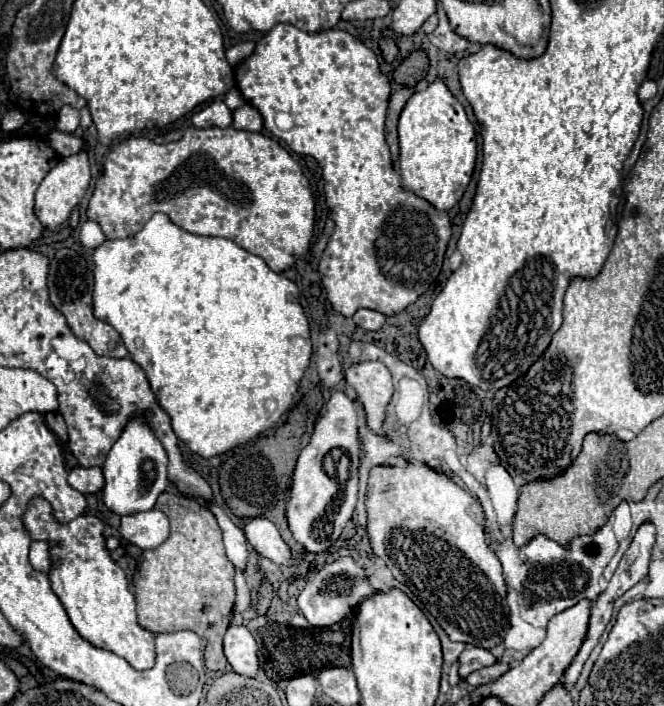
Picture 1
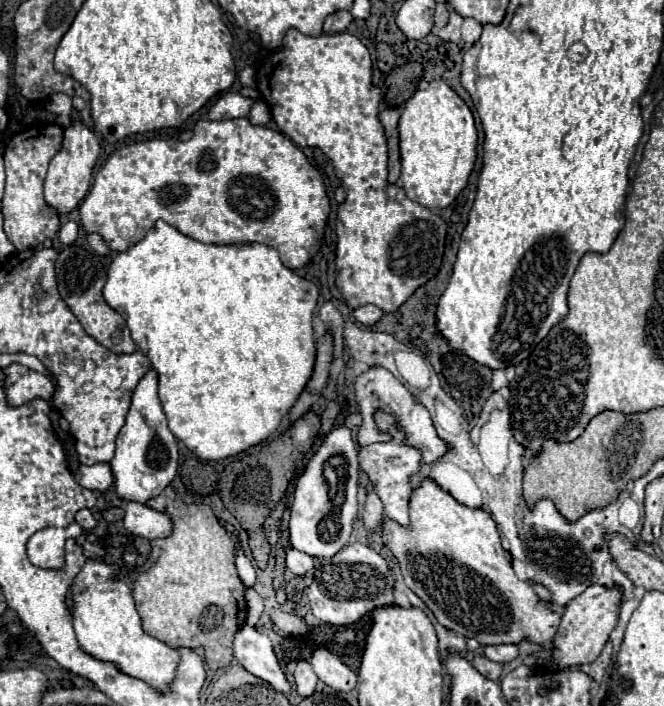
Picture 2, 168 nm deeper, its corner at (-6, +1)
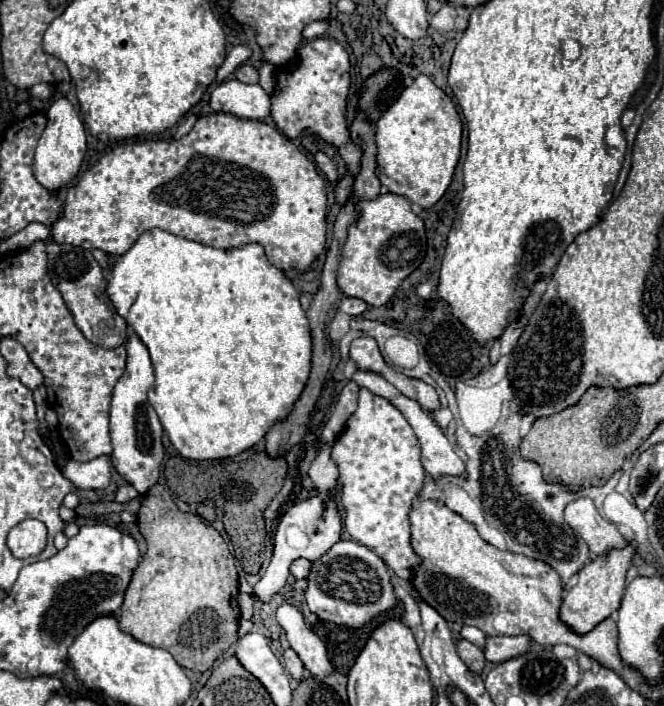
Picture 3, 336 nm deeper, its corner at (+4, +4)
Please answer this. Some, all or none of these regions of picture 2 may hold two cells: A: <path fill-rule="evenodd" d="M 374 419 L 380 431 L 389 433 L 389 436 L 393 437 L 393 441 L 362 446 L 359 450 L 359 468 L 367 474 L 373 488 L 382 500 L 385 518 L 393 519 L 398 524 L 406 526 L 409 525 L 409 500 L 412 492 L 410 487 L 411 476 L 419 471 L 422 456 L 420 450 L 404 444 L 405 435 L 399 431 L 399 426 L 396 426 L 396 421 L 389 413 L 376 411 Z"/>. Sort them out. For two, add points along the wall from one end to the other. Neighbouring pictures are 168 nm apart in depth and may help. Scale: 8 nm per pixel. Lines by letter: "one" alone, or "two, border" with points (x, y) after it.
A: one

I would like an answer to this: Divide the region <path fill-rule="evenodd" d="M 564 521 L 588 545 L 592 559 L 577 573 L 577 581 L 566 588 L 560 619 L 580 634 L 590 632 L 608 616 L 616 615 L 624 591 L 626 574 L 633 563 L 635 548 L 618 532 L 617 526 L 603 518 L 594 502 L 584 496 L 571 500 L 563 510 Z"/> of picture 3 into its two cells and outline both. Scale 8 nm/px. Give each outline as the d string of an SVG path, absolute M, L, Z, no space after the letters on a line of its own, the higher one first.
M584 496L571 500L563 510L564 521L588 545L592 558L627 544L617 526L603 518L594 502Z
M627 543L624 548L609 549L606 554L592 558L577 573L577 581L566 588L560 607L560 619L580 634L590 632L608 616L616 615L624 591L626 574L633 563L635 548Z

